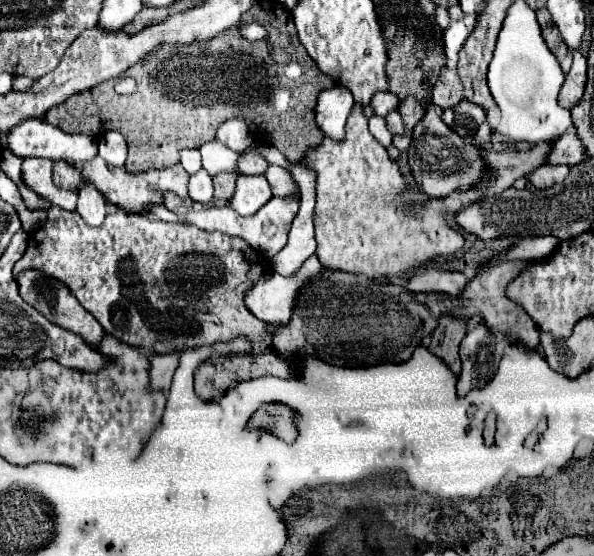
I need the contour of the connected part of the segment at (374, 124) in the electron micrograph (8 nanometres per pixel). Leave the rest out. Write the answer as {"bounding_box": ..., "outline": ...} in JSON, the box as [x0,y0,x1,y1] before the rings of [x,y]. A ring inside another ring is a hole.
{"bounding_box":[370,115,392,147],"outline":[[[372,115],[370,117],[370,133],[376,137],[376,141],[380,141],[384,147],[392,145],[392,133],[386,127],[386,119]]]}

